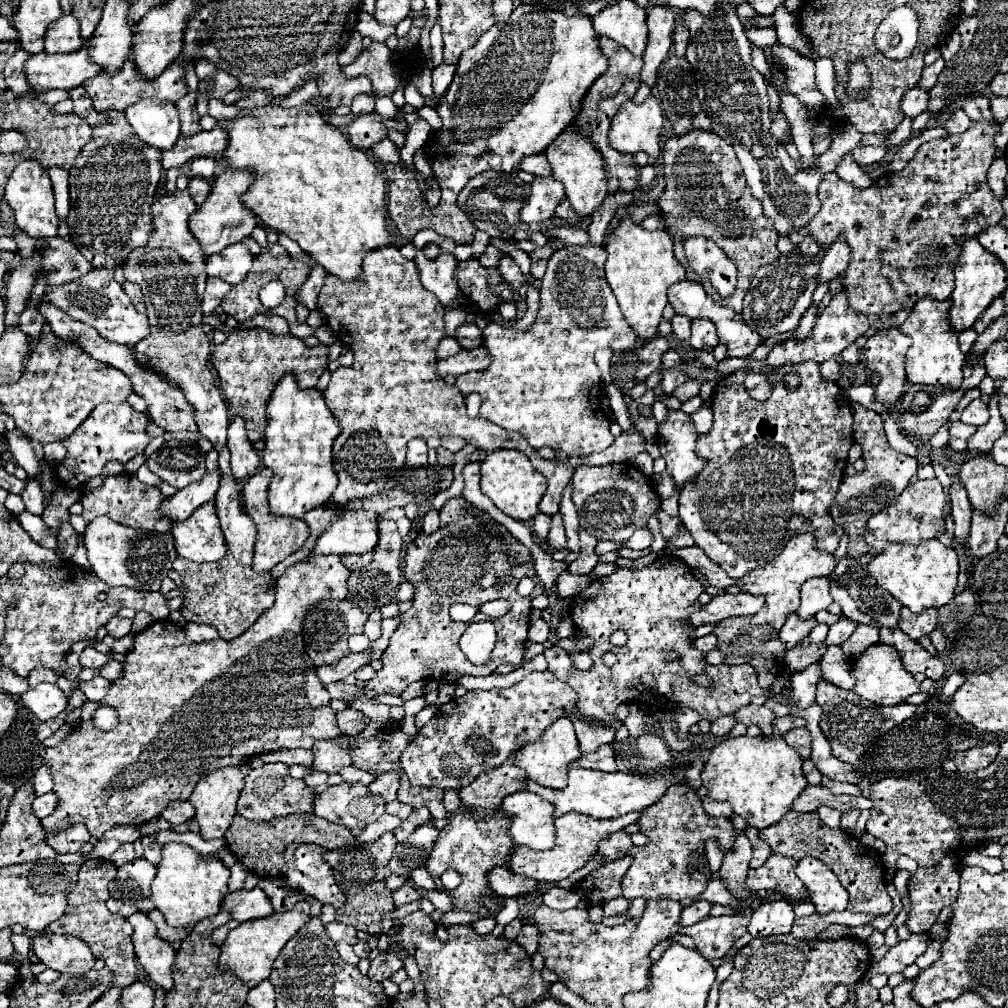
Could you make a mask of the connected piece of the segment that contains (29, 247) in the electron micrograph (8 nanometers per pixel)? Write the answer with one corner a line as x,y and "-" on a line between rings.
20,232
20,234
14,236
14,238
18,240
18,254
20,254
20,256
32,256
34,250
36,250
38,246
42,246
40,240
32,240
32,238
28,238
24,232

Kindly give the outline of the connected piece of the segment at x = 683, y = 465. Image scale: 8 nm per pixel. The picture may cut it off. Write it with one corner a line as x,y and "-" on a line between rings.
670,410
670,416
658,430
658,446
666,460
666,472
670,472
678,488
704,470
704,458
694,452
696,436
698,432
690,416
682,410

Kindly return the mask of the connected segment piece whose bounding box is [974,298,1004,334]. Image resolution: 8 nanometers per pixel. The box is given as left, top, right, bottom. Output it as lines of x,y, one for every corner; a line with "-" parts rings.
998,298
998,300
994,300
988,308
986,308
986,312
984,312
984,316
980,316
980,320
976,320
976,324
974,324
974,330
978,332
978,334
982,334
996,318
1000,318
1004,314
1004,302
1002,302
1002,298

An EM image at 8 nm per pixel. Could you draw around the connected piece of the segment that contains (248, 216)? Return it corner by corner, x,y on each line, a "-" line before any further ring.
226,168
216,178
216,182
214,182
208,198
204,200
204,204
200,204
198,210
190,216
188,226
190,226
192,234
198,238
198,242
202,244
206,258
252,234
252,230
256,226
256,214
252,210
248,210
242,202
242,194
250,188
250,184
252,184
252,172
248,172
246,168
244,170

